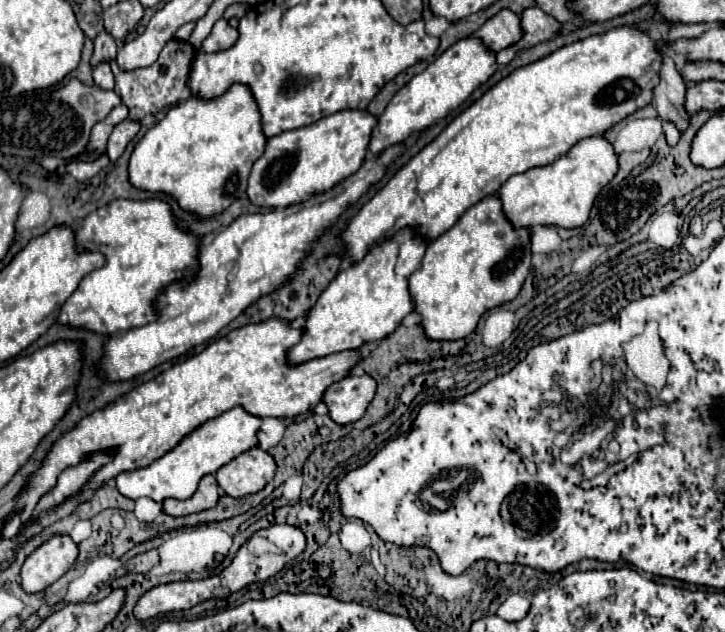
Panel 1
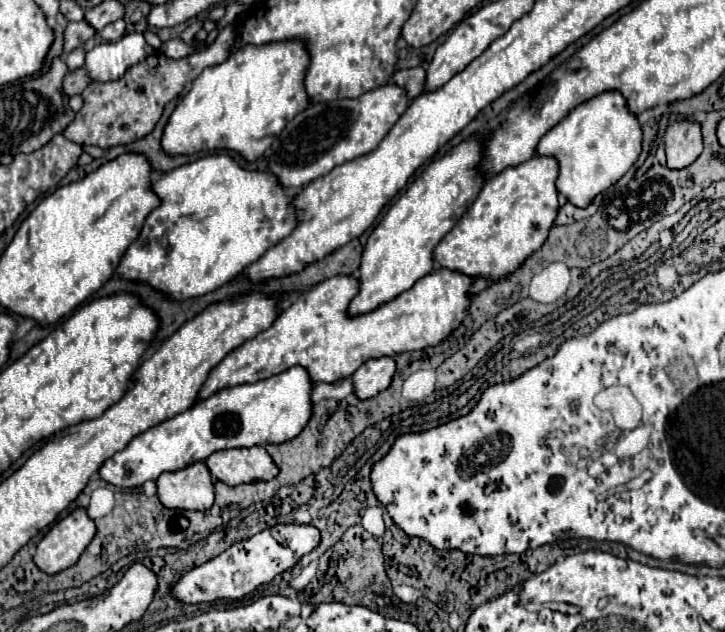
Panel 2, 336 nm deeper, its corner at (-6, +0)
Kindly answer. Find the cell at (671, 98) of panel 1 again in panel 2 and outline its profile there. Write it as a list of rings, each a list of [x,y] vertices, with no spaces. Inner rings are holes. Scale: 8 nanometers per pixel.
[[[675,122],[665,132],[667,168],[685,168],[693,164],[703,150],[701,128],[697,122]]]

